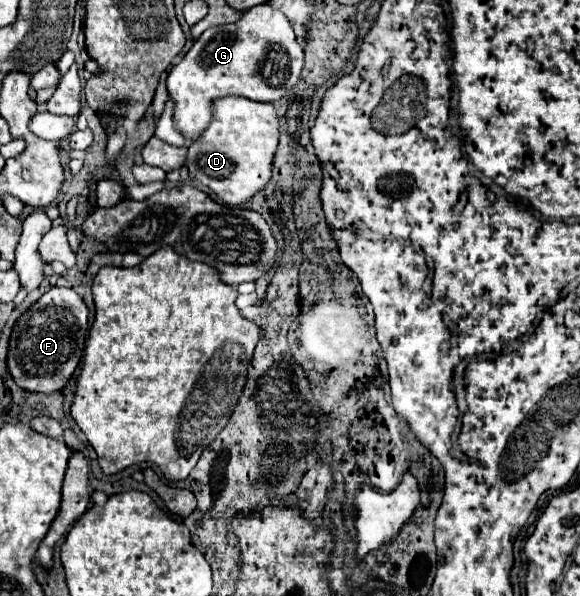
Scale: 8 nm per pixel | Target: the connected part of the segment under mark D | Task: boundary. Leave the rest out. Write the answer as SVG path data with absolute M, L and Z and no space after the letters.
M223 97L215 101L209 129L189 145L187 169L191 179L209 187L225 203L239 207L249 203L251 197L271 181L277 145L279 117L271 103L255 103L245 97Z

